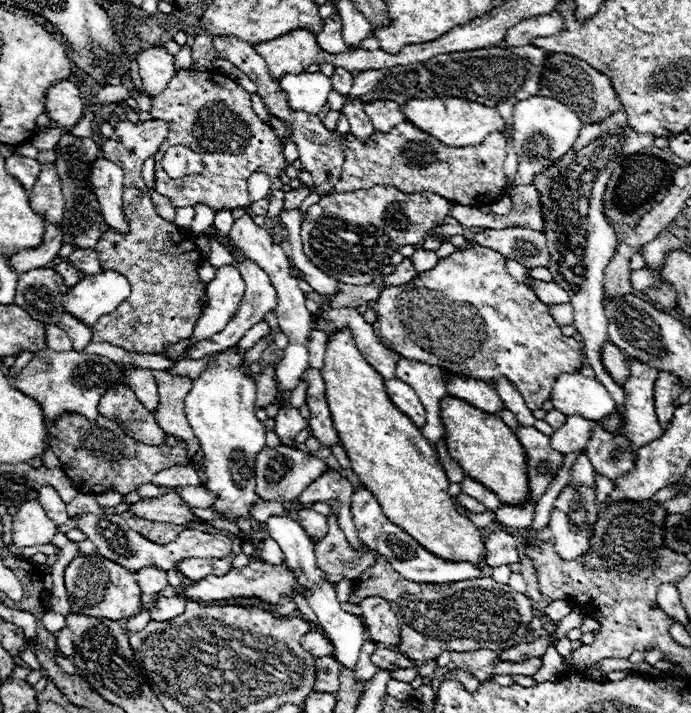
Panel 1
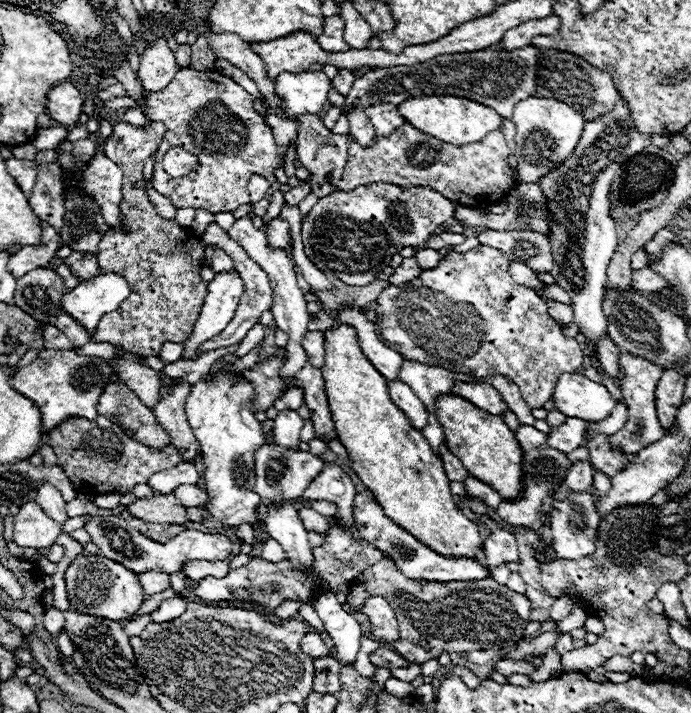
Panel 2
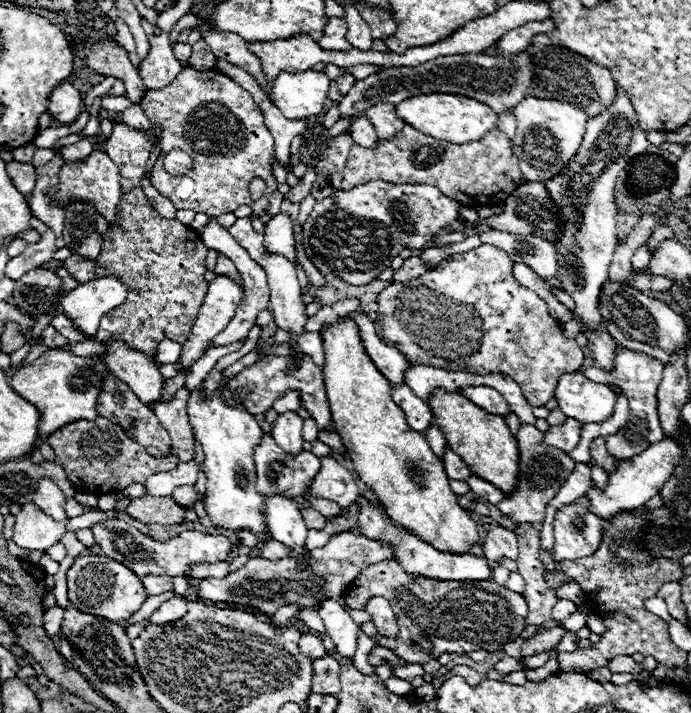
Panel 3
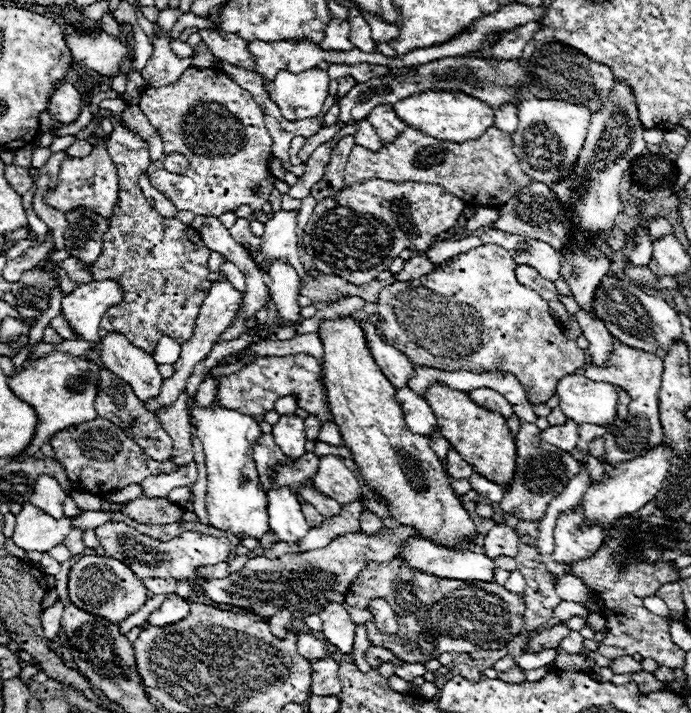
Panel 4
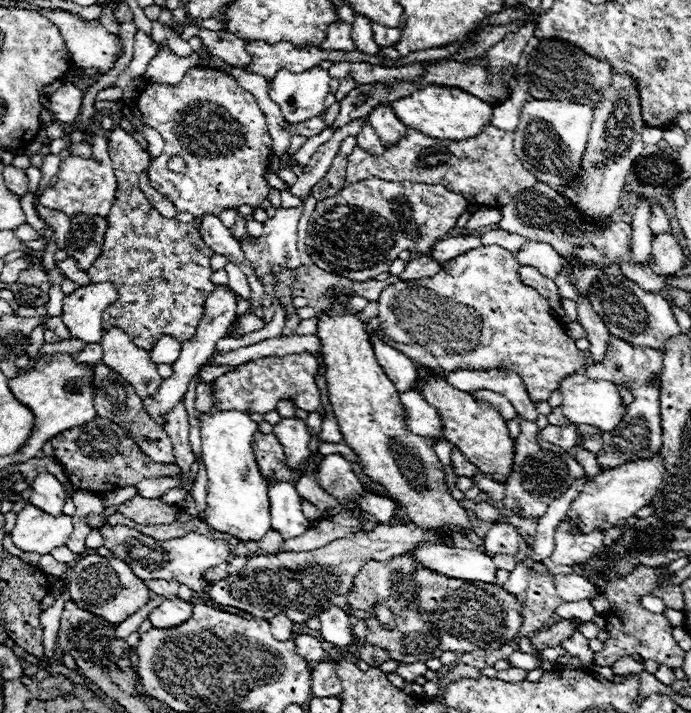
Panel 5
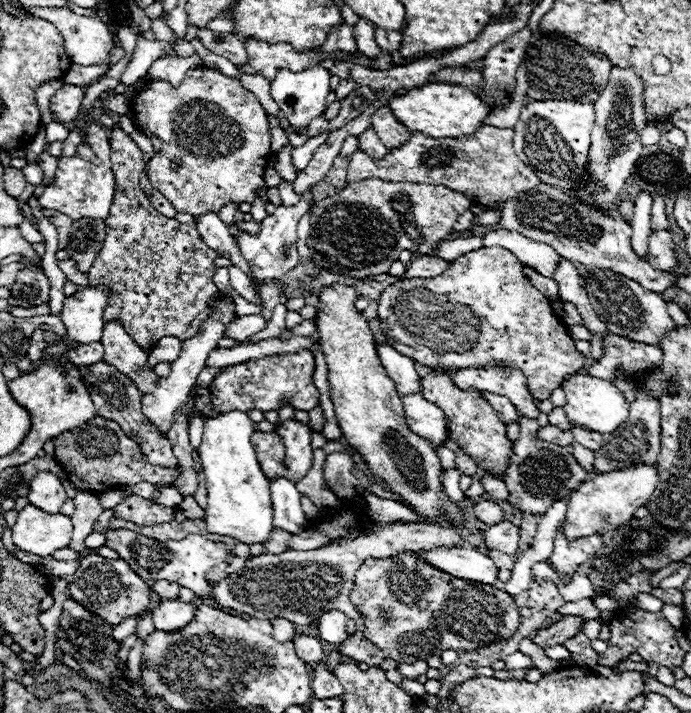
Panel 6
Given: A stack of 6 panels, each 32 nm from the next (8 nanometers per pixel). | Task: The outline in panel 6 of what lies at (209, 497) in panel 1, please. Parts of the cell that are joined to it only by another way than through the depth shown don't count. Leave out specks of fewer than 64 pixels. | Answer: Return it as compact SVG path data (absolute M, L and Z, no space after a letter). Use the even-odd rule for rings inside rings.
M166 486L162 490L156 490L150 500L156 502L156 504L160 504L160 506L166 506L166 508L176 508L176 506L180 506L180 502L184 498L178 494L178 490L174 486Z

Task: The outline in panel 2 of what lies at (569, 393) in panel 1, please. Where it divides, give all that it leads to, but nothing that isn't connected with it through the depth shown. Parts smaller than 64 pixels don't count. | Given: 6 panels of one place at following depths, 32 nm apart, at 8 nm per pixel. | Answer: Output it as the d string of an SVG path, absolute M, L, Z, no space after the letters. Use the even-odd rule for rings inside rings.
M578 372L562 374L558 378L552 400L556 402L556 408L562 410L562 414L582 418L586 422L602 422L616 406L616 398L604 384L592 382Z

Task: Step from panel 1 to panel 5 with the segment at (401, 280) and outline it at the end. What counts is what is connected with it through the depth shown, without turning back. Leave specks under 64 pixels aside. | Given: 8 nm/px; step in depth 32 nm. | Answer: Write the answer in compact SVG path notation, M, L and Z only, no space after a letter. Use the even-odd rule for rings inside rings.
M418 256L406 264L406 270L398 278L400 280L414 280L420 276L434 276L442 270L442 266L444 266L444 262L438 262L430 256Z

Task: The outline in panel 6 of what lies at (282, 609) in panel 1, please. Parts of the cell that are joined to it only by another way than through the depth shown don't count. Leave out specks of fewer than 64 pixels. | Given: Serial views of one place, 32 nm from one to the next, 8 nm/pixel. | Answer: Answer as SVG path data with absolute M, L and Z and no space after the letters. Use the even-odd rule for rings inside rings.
M276 618L272 620L272 634L278 642L288 642L288 640L294 640L296 632L294 632L294 624L290 620L284 620L284 618Z

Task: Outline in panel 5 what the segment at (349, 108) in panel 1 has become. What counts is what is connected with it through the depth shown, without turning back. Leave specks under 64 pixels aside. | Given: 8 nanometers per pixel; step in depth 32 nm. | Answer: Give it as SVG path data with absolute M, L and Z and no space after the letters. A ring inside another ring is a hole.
M368 124L368 126L364 126L364 130L356 136L358 138L358 146L362 148L362 150L366 150L368 154L374 154L374 156L378 156L378 154L384 154L384 144L380 142L380 138L378 138L378 134L374 132L374 128Z

